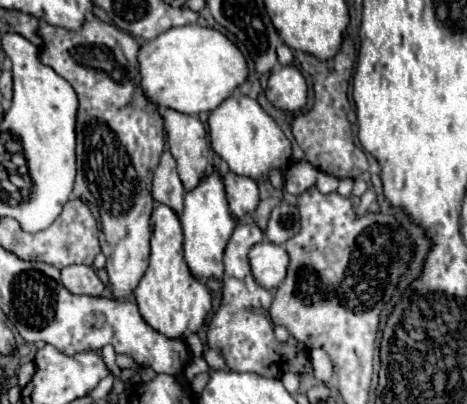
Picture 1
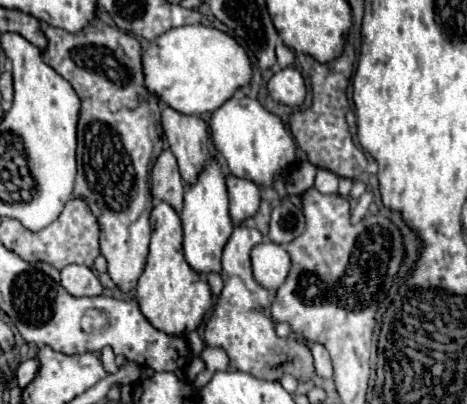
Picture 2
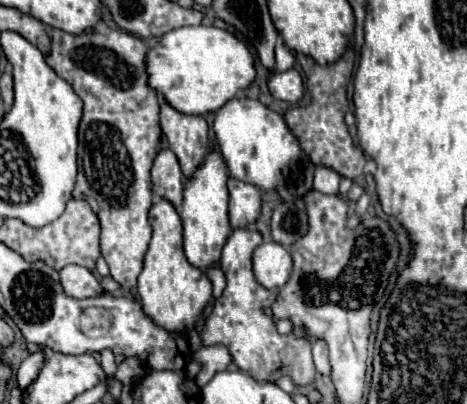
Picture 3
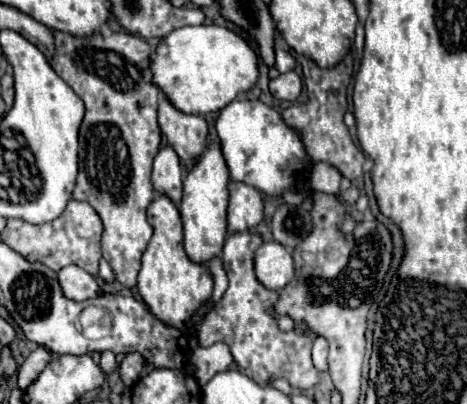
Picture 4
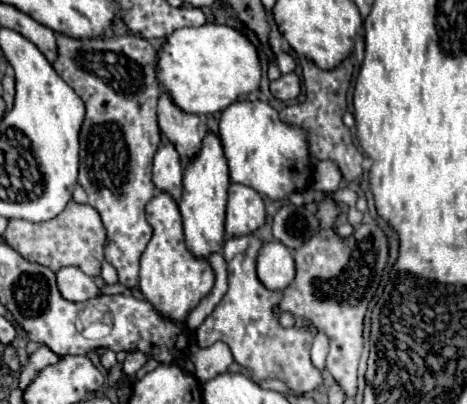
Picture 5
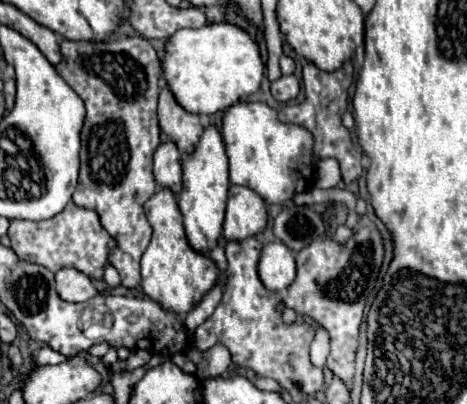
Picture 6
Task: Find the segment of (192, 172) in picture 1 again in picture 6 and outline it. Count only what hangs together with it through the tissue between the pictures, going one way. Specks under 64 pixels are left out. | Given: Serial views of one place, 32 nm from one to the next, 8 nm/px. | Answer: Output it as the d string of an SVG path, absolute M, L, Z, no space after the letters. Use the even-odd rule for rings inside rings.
M168 86L160 88L160 102L158 102L158 120L162 132L176 142L182 154L192 152L194 144L202 134L200 116L184 110L172 90Z

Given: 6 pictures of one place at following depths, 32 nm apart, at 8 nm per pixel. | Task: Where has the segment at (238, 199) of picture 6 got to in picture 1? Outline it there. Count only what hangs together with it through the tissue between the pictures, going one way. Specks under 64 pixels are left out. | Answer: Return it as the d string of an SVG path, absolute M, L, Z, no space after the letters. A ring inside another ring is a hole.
M226 172L224 184L226 184L230 212L236 220L240 220L246 214L252 214L256 210L260 198L258 198L258 184L252 178L236 176L234 172Z

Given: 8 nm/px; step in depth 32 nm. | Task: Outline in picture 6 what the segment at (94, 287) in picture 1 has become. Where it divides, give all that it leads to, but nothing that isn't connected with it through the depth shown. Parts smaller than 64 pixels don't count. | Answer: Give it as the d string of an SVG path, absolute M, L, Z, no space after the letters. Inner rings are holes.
M74 268L56 272L56 292L66 302L86 302L98 294L94 282Z

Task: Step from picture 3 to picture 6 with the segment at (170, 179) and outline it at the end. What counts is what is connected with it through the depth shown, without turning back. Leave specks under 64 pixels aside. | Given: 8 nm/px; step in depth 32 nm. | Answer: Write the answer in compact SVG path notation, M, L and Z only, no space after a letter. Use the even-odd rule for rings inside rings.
M168 140L162 142L154 152L154 176L160 186L170 188L174 194L182 190L182 168L180 168L182 154L178 146Z

